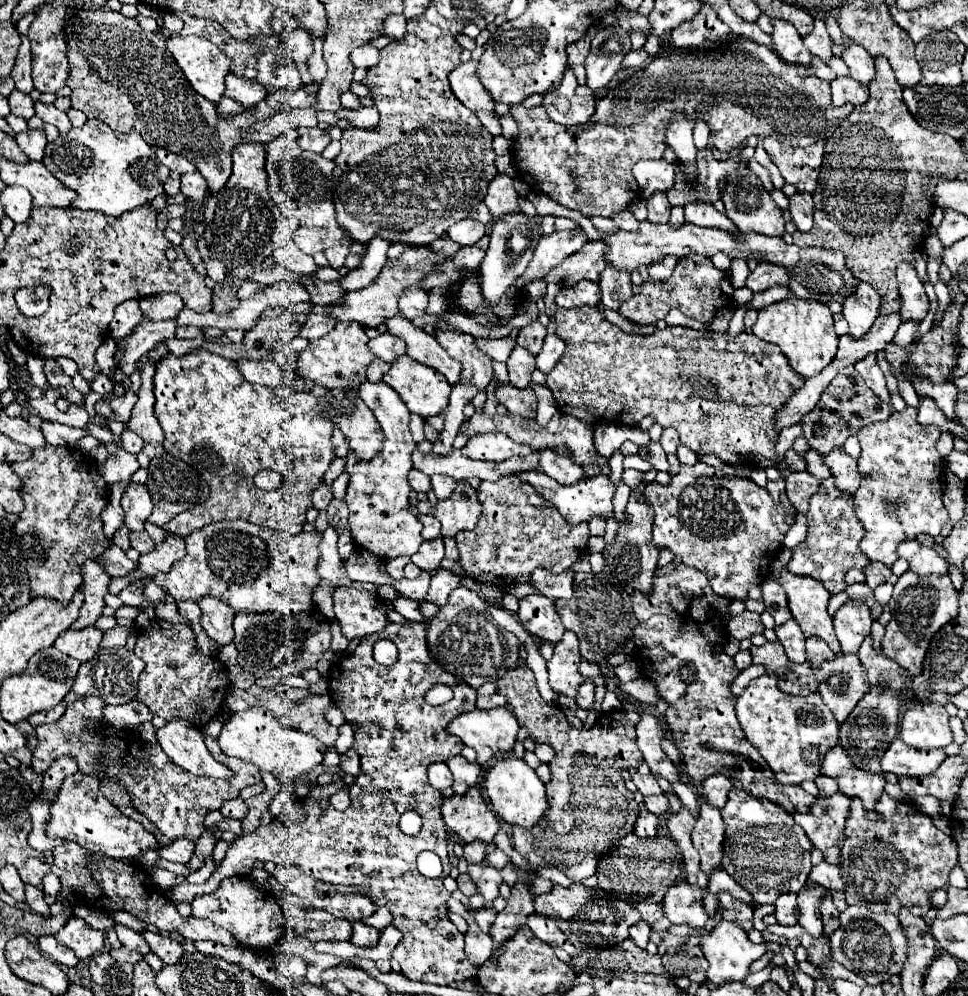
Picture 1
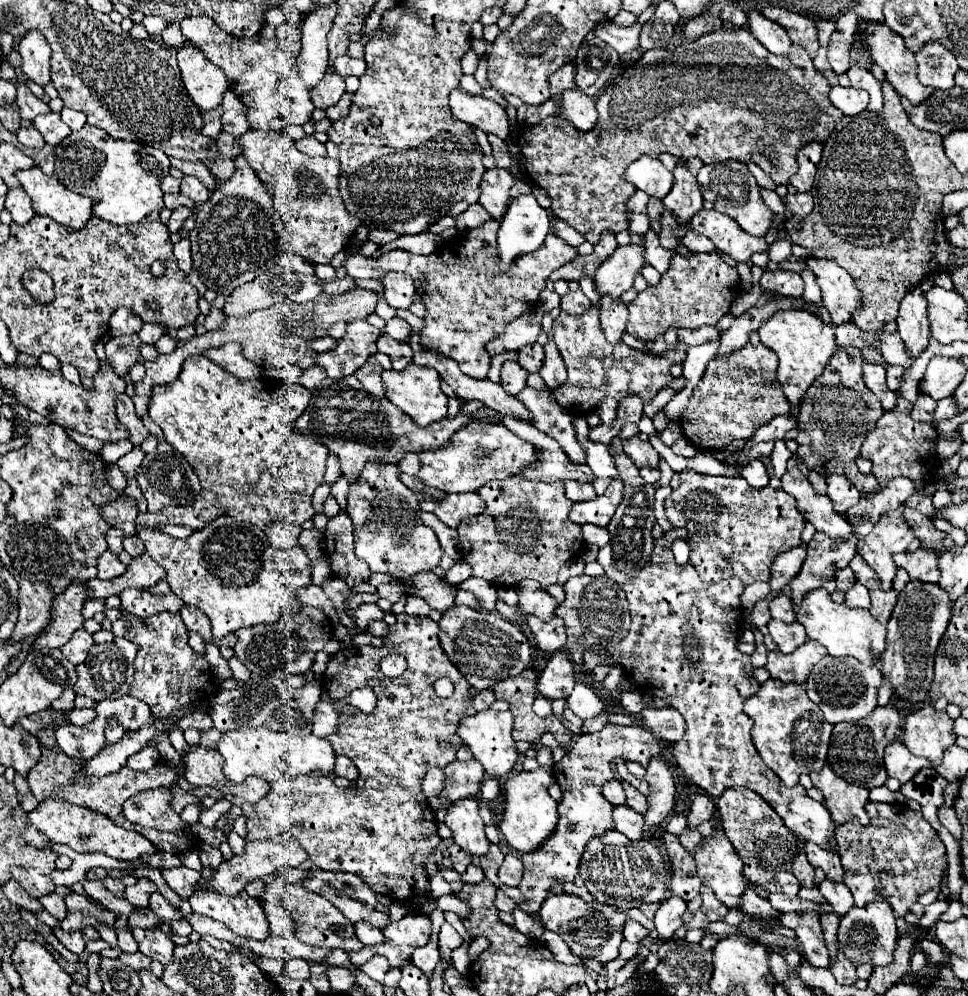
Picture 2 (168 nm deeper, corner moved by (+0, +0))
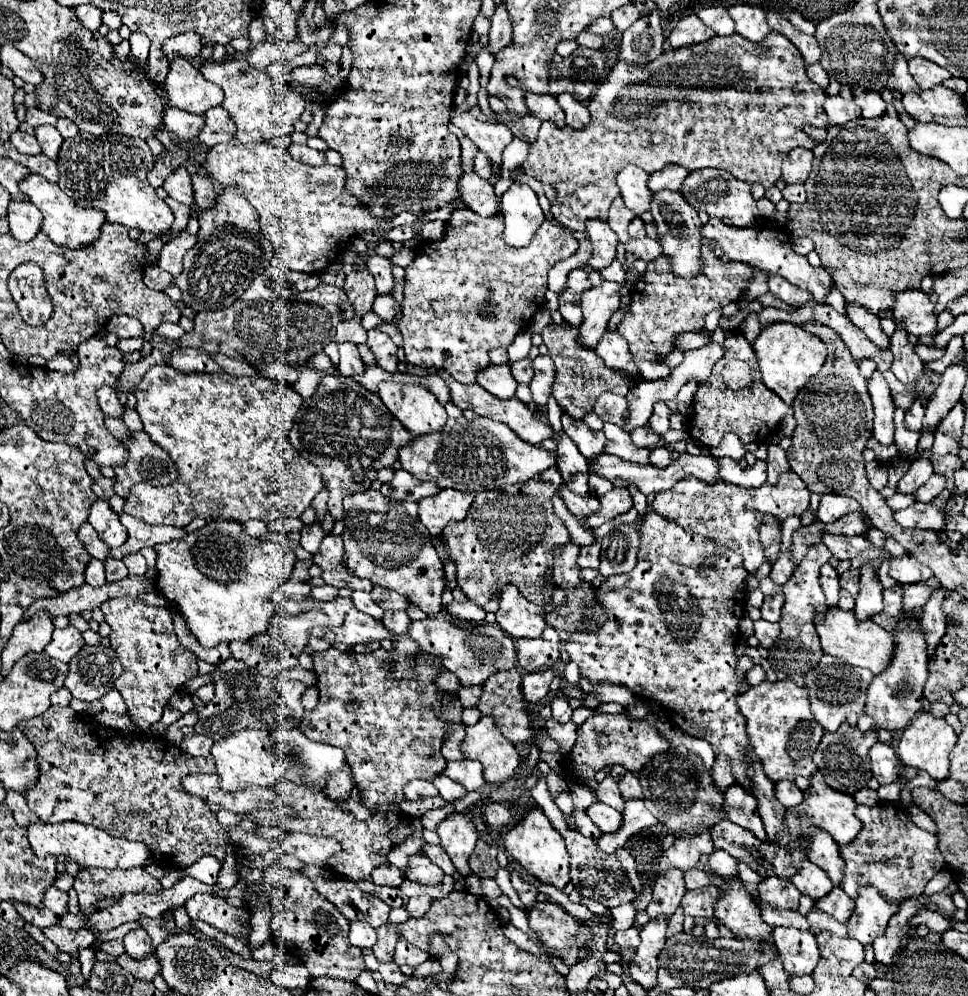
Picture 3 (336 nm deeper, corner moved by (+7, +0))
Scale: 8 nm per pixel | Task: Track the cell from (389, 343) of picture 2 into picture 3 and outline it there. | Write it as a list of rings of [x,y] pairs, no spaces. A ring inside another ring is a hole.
[[[371,329],[369,331],[369,337],[367,337],[367,345],[369,349],[373,351],[375,355],[375,363],[389,371],[389,373],[397,373],[397,345],[391,341],[389,335],[385,335],[383,331],[379,329]]]

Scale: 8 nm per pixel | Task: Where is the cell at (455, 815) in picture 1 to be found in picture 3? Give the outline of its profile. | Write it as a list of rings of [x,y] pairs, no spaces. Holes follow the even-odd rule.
[[[453,813],[445,821],[437,825],[437,833],[441,837],[443,851],[451,857],[455,869],[467,877],[471,873],[469,869],[469,857],[477,843],[475,825],[471,823],[471,815],[467,813]]]

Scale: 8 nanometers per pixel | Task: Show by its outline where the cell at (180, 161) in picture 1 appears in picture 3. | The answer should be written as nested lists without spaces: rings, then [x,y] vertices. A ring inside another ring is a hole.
[[[197,173],[191,179],[193,179],[193,189],[195,189],[195,205],[203,211],[211,209],[215,205],[215,199],[217,199],[213,181],[209,181],[209,177],[203,173]]]

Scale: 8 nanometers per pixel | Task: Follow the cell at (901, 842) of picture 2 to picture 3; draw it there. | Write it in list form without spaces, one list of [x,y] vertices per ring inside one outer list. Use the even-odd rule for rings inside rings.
[[[857,805],[855,817],[861,821],[863,829],[859,831],[855,841],[839,849],[845,861],[843,891],[855,899],[859,885],[873,885],[885,901],[895,905],[905,899],[923,895],[927,881],[945,867],[943,855],[937,849],[937,837],[915,827],[907,819],[905,807],[901,805]]]

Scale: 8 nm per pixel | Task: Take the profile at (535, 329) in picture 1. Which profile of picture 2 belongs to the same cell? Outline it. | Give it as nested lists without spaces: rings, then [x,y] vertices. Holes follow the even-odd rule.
[[[530,343],[518,351],[518,363],[528,371],[536,373],[544,361],[544,349],[540,343]]]

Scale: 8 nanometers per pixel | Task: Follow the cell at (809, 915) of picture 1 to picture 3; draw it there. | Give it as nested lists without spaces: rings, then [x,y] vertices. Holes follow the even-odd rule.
[[[775,927],[773,939],[779,949],[785,973],[789,973],[789,975],[811,975],[813,973],[815,965],[819,963],[819,949],[817,949],[817,941],[815,941],[813,933],[803,933],[793,927]]]

